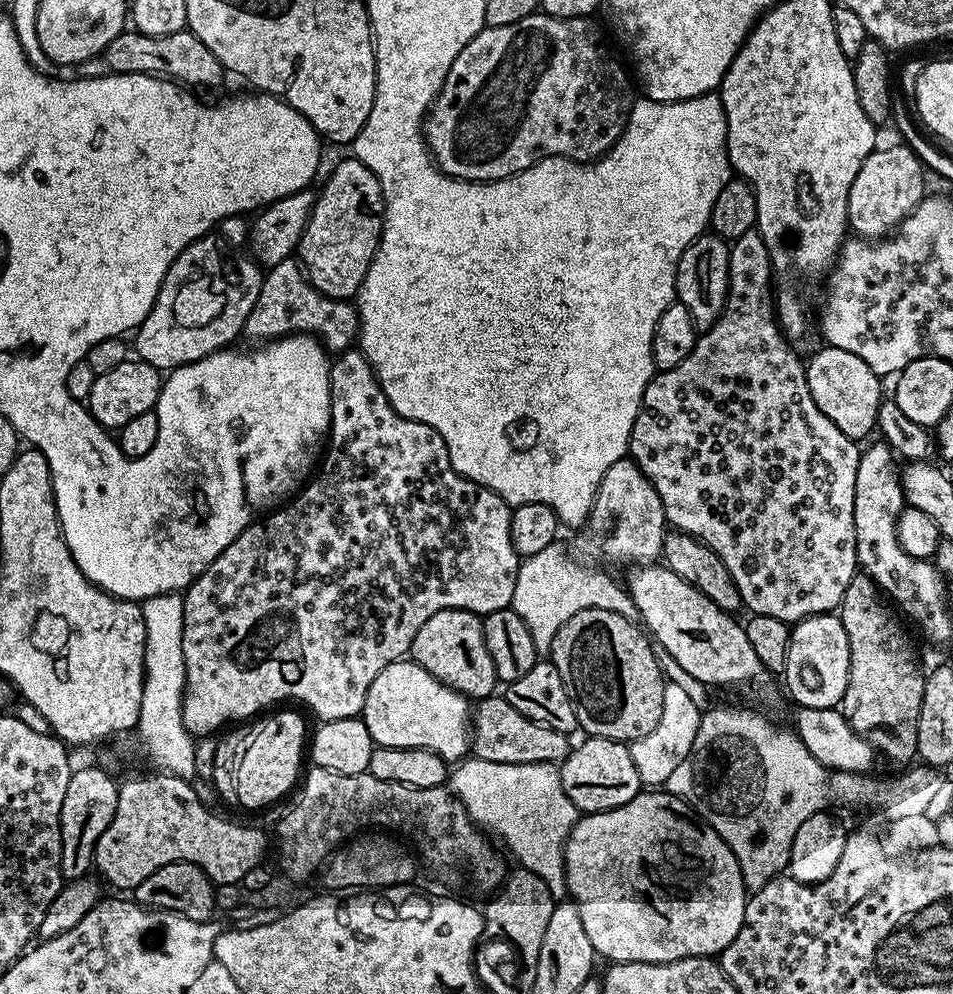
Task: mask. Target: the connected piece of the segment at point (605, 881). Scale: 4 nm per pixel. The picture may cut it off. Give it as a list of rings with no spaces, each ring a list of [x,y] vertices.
[[[642,790],[630,802],[605,812],[590,812],[581,815],[573,826],[568,840],[564,844],[564,879],[566,892],[571,903],[578,906],[578,914],[582,914],[582,926],[590,937],[590,946],[594,946],[597,957],[605,961],[625,964],[626,962],[650,962],[665,964],[691,956],[715,957],[724,951],[738,934],[744,921],[746,889],[744,879],[738,866],[738,858],[726,846],[723,838],[712,827],[689,815],[690,809],[678,796],[672,796],[667,790]]]

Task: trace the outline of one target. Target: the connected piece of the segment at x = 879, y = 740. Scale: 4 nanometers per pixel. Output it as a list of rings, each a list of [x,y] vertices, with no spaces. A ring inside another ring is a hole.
[[[863,574],[856,575],[850,586],[846,586],[846,594],[840,603],[838,615],[850,642],[850,674],[842,701],[848,725],[872,745],[879,755],[881,752],[886,759],[893,760],[896,764],[904,764],[900,766],[911,765],[917,759],[918,718],[922,710],[925,673],[920,672],[919,666],[916,665],[916,648],[912,645],[907,630],[900,625],[901,617],[894,611],[893,605],[886,602],[874,581]]]

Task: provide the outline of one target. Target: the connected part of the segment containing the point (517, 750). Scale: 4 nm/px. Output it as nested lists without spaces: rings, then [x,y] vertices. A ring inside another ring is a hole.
[[[500,694],[488,696],[475,705],[474,711],[470,716],[470,748],[474,753],[475,759],[485,760],[486,762],[506,762],[507,764],[533,764],[542,762],[543,764],[559,765],[568,757],[570,751],[569,733],[559,732],[550,726],[542,726],[534,723],[526,714],[514,710],[510,702]]]

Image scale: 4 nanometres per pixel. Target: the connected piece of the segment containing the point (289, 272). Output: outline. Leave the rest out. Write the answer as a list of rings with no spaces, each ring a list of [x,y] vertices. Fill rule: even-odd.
[[[289,258],[264,272],[262,290],[254,310],[244,323],[243,335],[249,336],[252,342],[278,340],[281,336],[307,334],[315,336],[329,353],[339,354],[353,347],[360,330],[360,314],[355,303],[348,300],[335,300],[324,296],[308,280],[299,259]]]

